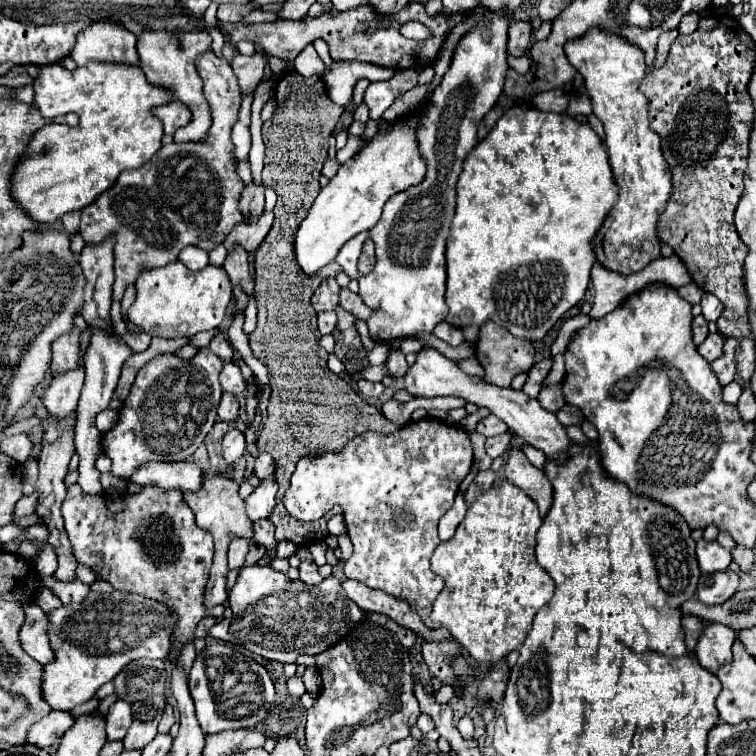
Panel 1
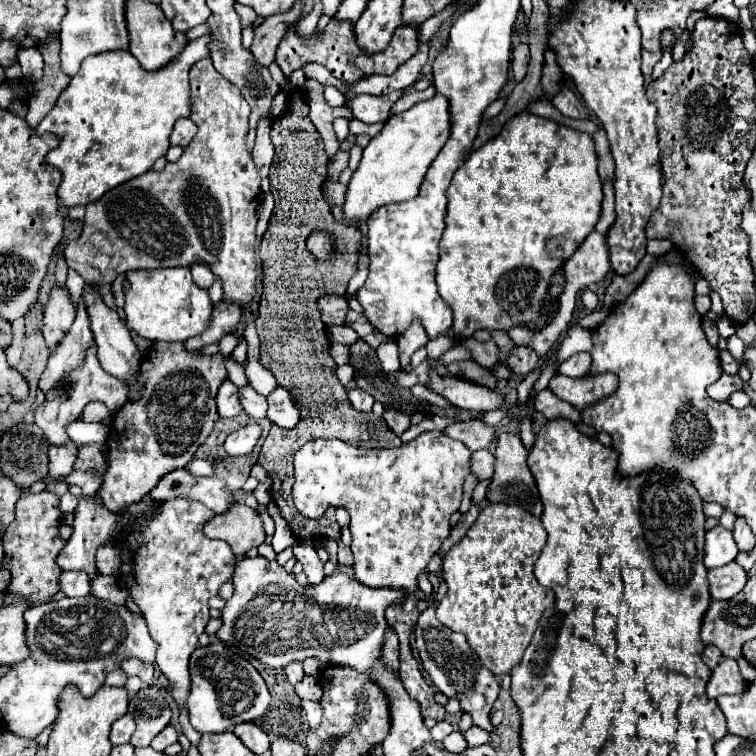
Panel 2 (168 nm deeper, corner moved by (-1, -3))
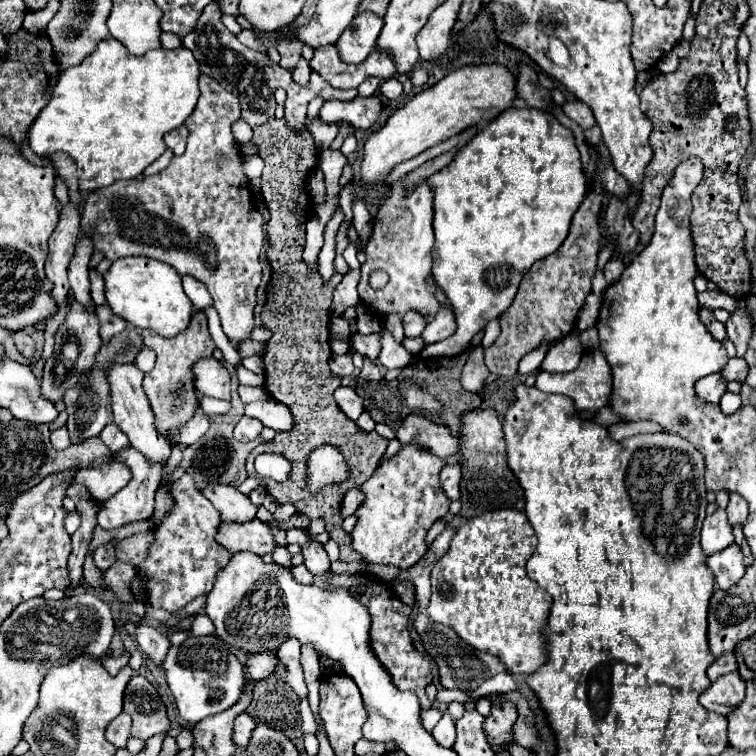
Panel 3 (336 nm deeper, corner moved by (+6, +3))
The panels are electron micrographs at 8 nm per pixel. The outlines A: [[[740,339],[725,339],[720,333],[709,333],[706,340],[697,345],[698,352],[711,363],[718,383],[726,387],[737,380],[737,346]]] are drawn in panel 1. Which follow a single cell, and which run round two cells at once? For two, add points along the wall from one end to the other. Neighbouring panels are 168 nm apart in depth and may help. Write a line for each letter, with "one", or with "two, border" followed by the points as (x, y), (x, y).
A: two, border (725, 339), (721, 356), (710, 362)

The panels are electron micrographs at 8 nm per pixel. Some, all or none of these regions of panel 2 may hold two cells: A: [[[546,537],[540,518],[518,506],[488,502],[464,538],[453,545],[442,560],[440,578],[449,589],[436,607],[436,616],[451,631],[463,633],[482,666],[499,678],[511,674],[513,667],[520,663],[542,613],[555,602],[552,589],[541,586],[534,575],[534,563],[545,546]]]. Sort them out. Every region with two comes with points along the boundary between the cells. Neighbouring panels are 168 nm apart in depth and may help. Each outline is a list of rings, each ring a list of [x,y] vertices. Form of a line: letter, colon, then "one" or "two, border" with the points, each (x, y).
A: one

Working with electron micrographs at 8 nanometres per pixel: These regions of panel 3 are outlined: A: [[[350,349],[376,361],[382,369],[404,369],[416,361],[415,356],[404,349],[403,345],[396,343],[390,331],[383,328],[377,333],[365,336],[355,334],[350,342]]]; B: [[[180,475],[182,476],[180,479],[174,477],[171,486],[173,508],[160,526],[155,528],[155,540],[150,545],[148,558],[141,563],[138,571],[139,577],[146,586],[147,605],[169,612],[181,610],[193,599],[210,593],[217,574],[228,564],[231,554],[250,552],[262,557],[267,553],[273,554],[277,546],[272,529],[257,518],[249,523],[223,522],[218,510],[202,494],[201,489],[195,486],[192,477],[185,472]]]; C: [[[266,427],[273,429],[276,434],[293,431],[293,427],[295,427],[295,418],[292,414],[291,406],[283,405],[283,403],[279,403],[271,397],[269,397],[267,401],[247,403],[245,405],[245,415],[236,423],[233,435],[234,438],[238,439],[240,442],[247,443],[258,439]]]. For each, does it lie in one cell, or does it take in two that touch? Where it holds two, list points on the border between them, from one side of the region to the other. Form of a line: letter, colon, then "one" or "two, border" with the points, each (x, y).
A: two, border (381, 331), (380, 350), (377, 360)
B: two, border (222, 521), (218, 525), (214, 538), (231, 553)
C: two, border (245, 415), (256, 418), (264, 427)

